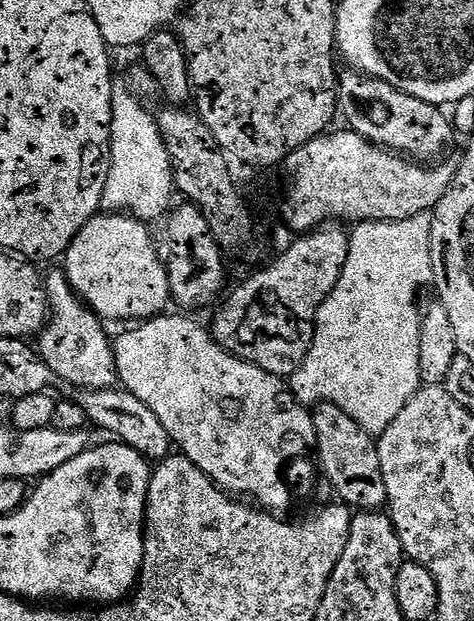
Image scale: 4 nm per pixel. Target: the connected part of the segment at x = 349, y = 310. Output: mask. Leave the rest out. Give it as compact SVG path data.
M423 212L415 217L405 218L404 221L365 221L356 223L350 229L350 242L348 244L348 260L344 264L343 273L315 318L315 335L312 338L311 347L307 352L307 357L301 362L299 369L289 377L289 387L295 395L298 404L304 406L318 406L320 404L336 404L341 410L347 413L370 434L380 434L386 431L387 427L394 421L403 408L415 396L421 388L419 375L421 374L421 350L419 349L419 325L421 323L421 308L419 312L419 291L427 283L434 281L437 276L437 265L431 256L431 222L433 216L431 212Z

